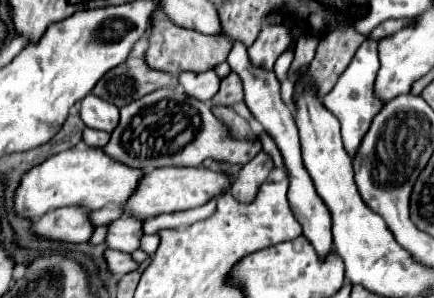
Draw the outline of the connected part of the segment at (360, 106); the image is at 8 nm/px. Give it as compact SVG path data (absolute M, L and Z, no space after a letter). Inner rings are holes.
M367 39L363 41L363 45L357 49L353 61L349 63L349 67L343 71L343 75L339 77L339 81L335 83L335 87L321 99L321 103L339 119L341 123L341 133L343 133L343 143L347 147L349 155L355 155L363 135L367 133L367 127L371 125L371 119L381 111L383 103L379 103L379 99L375 99L373 95L373 81L375 75L379 71L379 59L377 59L377 41Z

